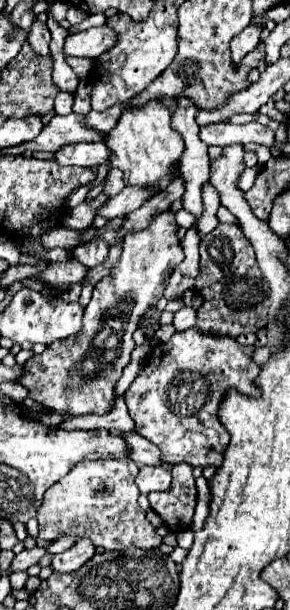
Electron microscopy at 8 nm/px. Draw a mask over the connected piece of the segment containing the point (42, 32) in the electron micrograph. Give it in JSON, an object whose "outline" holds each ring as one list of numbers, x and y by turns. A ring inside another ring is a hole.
{"outline":[[35,19,31,25,31,31,29,31,29,43,35,49,35,53,47,57,49,55,49,41,51,41,51,33,49,33,47,25]]}

